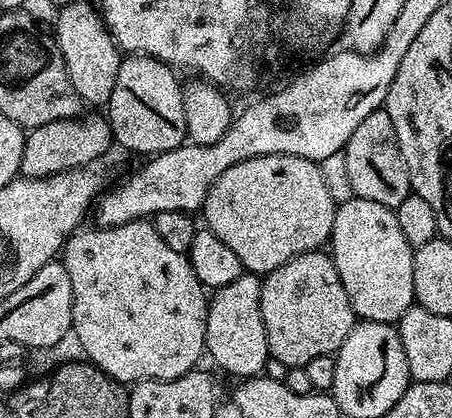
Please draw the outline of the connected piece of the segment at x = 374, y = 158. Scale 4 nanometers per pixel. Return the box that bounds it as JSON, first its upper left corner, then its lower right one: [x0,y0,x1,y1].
[343,109,411,209]

